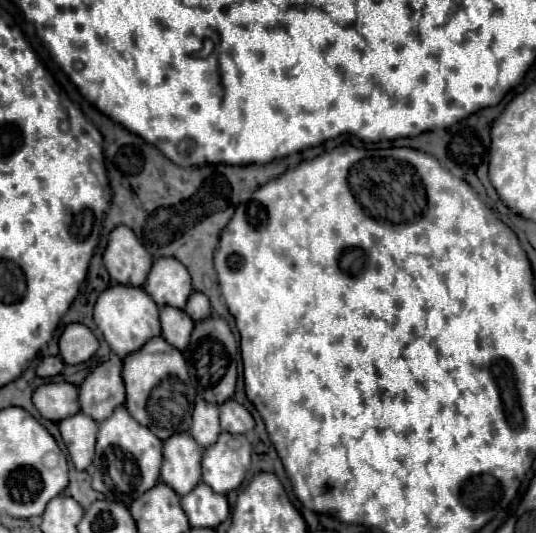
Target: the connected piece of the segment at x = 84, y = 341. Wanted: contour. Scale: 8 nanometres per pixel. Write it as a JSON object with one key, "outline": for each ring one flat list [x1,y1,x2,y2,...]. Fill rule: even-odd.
{"outline":[[70,323,60,337,60,357,68,365,88,361,98,351,98,339,94,333,80,323]]}

